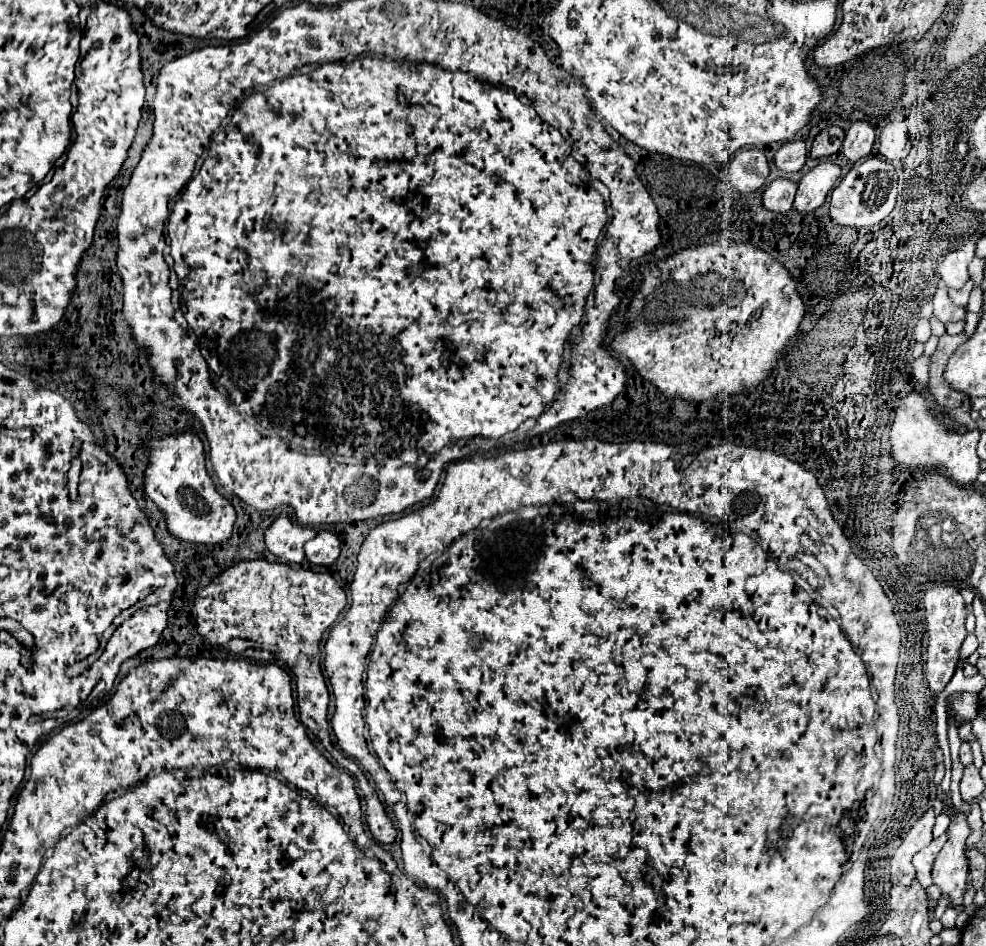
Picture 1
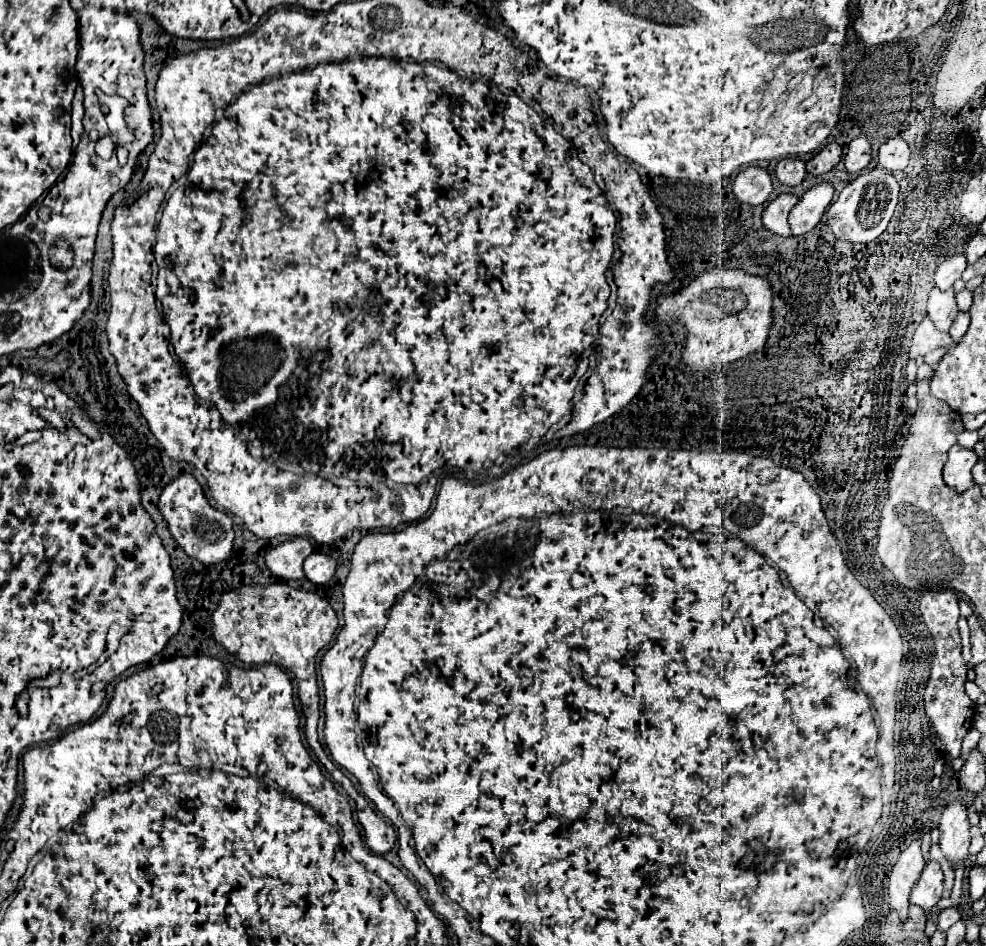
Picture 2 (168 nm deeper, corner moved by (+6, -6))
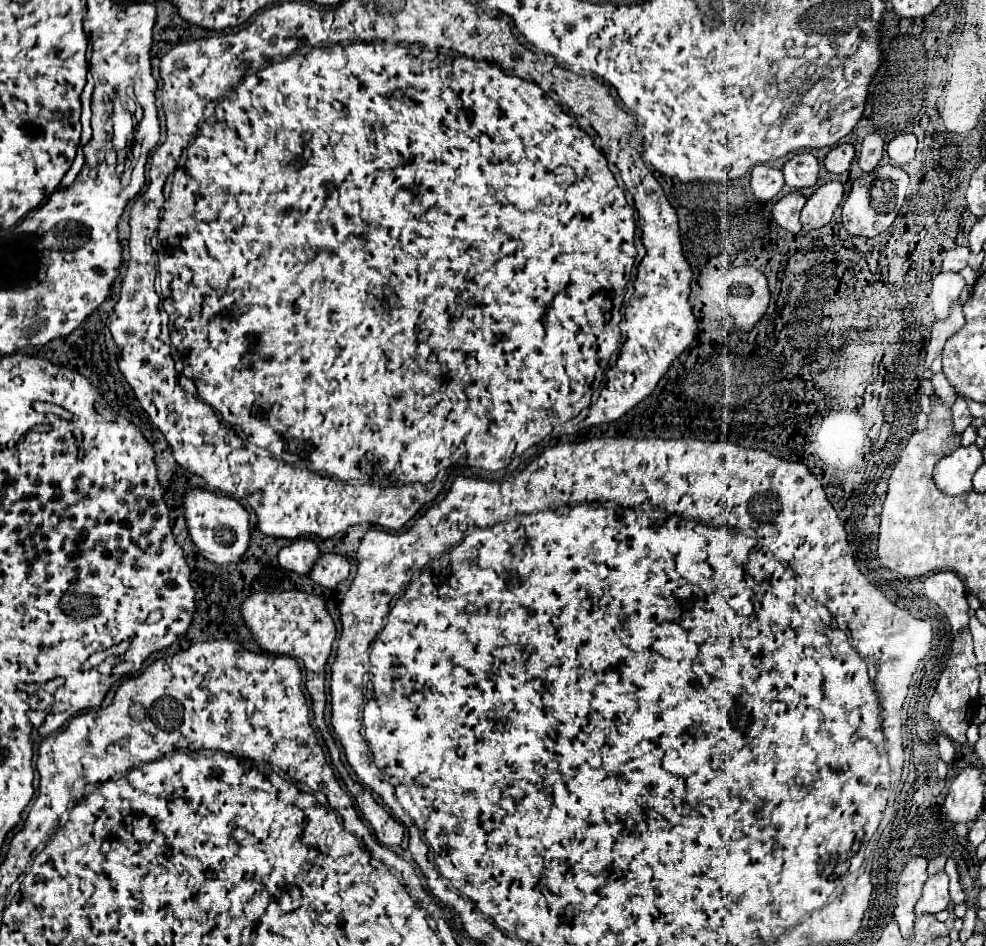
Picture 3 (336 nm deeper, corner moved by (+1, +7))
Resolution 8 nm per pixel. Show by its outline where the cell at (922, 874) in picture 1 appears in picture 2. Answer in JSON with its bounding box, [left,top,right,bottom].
[911,860,943,914]

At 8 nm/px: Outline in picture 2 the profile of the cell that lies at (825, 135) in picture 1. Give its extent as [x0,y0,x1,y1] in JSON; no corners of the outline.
[807,142,841,176]

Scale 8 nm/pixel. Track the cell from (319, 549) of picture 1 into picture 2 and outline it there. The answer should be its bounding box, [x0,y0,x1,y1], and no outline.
[303,552,337,586]

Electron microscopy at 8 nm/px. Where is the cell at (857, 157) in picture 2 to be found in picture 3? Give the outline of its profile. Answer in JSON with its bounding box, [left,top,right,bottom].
[858,133,884,173]

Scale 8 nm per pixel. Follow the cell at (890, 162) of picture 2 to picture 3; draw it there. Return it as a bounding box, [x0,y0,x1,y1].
[886,133,916,163]

